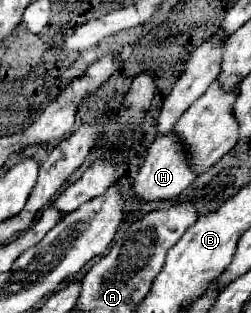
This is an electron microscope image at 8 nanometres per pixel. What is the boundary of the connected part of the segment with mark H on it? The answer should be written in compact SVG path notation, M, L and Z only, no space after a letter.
M173 132L155 138L155 142L149 148L149 154L145 158L145 164L139 168L137 176L131 182L131 196L137 202L159 202L159 200L173 200L179 194L183 194L195 180L193 172L185 168L187 160L181 160L181 152L173 148Z

